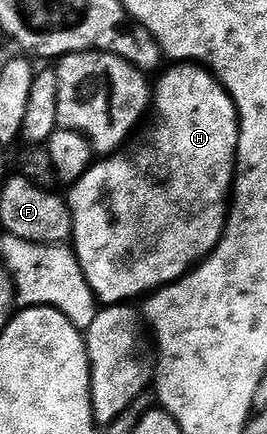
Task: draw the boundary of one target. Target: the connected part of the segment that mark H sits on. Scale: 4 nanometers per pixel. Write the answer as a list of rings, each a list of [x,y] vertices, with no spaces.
[[[198,63],[168,64],[158,74],[158,77],[159,82],[156,80],[153,85],[155,126],[151,129],[151,142],[148,143],[147,149],[143,149],[139,153],[138,147],[131,143],[122,151],[116,151],[96,160],[87,168],[85,175],[81,175],[81,179],[70,186],[69,189],[69,193],[71,193],[71,197],[69,196],[71,237],[73,238],[75,257],[81,263],[81,271],[85,271],[85,279],[95,293],[96,301],[104,306],[131,303],[136,300],[134,297],[139,297],[138,299],[146,298],[156,289],[179,281],[215,250],[227,226],[227,211],[235,184],[235,160],[237,159],[237,143],[239,142],[239,112],[237,107],[227,90],[224,89],[223,84],[216,79],[215,74]]]

